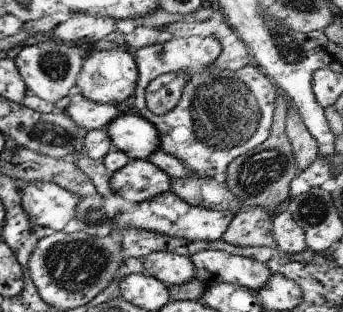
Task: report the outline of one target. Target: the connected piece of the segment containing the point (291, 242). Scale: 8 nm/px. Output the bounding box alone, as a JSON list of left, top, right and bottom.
[272,206,307,253]

